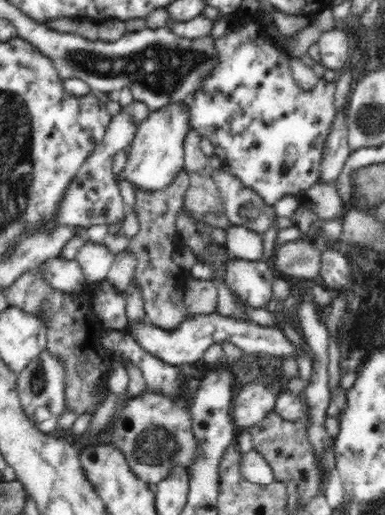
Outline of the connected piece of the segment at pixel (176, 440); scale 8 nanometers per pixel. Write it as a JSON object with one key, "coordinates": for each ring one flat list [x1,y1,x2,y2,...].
{"coordinates":[[149,390,126,399,118,421,113,426,112,441,113,446,124,451,133,474,152,487,169,478,179,466,190,468,198,455,188,404,181,399]]}

